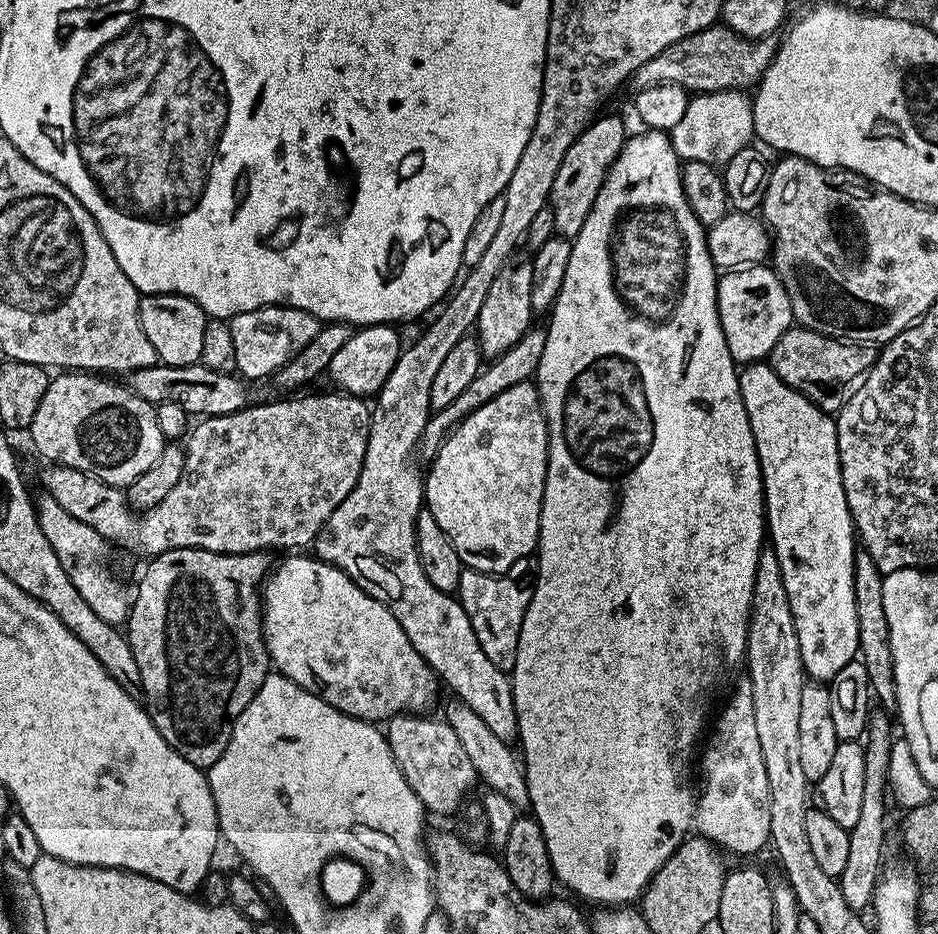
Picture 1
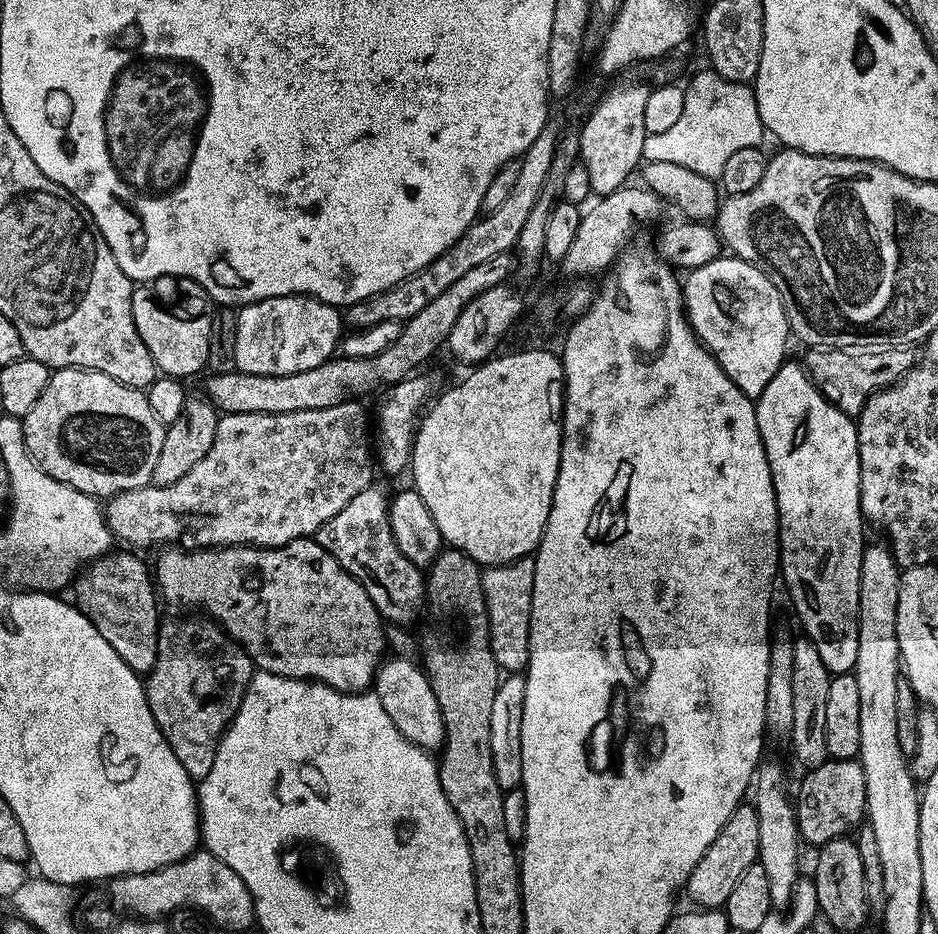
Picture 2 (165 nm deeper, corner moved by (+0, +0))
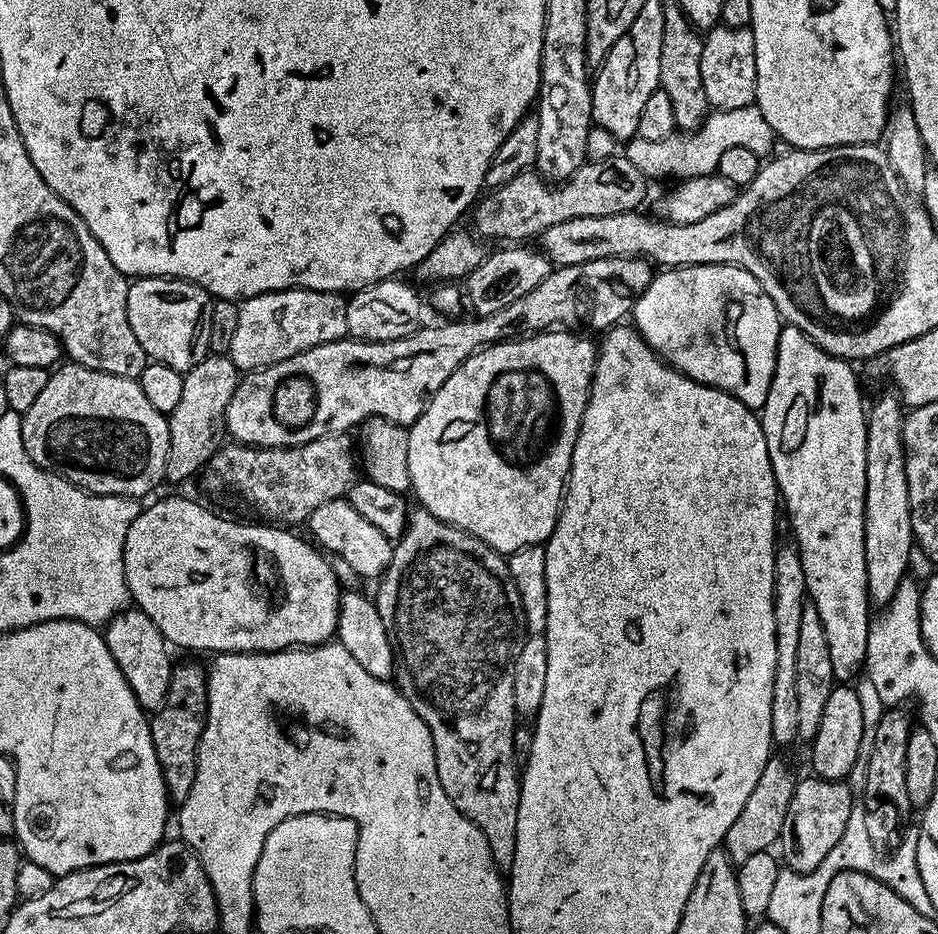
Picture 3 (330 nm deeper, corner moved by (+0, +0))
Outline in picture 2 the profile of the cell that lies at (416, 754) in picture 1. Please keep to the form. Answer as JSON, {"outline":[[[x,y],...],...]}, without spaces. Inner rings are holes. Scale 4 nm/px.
{"outline":[[[397,655],[385,659],[376,669],[374,691],[376,697],[382,702],[382,710],[390,714],[390,722],[398,726],[398,730],[407,740],[425,750],[443,749],[442,710],[438,706],[438,698],[434,698],[434,690],[428,681],[427,672],[415,659]]]}

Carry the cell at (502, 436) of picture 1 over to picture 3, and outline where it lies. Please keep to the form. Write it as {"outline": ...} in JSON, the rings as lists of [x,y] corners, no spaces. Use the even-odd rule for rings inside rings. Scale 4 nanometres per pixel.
{"outline":[[[549,330],[521,336],[514,340],[503,340],[501,344],[490,344],[486,348],[475,352],[454,374],[446,378],[444,385],[432,395],[424,412],[416,419],[415,424],[408,428],[408,469],[412,479],[411,491],[416,492],[419,507],[426,509],[434,518],[455,528],[461,528],[472,536],[487,544],[501,554],[510,554],[522,546],[544,544],[552,537],[556,520],[560,516],[560,506],[564,499],[564,490],[568,482],[568,471],[572,465],[572,451],[576,435],[582,422],[584,407],[588,401],[588,386],[592,383],[596,354],[595,343],[587,340],[584,334],[577,334],[572,330]]]}

